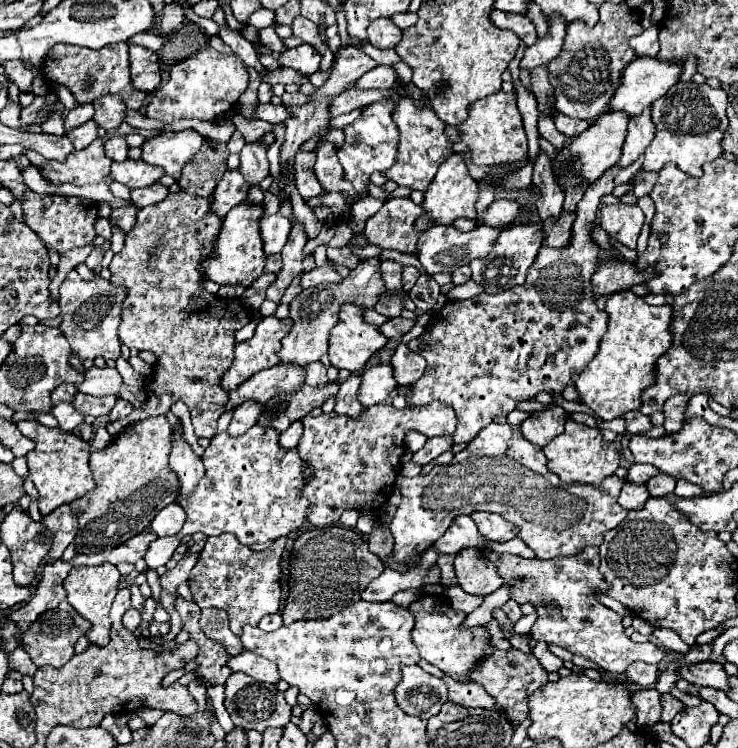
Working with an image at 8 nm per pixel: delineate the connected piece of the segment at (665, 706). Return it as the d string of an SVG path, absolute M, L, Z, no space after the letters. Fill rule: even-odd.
M662 694L662 712L660 721L665 723L672 722L672 718L678 714L678 712L682 712L682 710L686 710L686 706L678 700L678 698L674 698L672 694Z

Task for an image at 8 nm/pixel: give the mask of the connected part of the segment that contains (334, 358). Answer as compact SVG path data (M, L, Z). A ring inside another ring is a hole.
M342 304L340 320L330 332L328 356L334 368L360 372L368 358L378 352L388 340L376 326L362 320L362 310L356 304Z

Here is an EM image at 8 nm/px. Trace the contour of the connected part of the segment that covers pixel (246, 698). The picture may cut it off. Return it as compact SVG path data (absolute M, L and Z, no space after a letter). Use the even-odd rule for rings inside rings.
M234 672L226 680L226 700L224 706L234 722L234 726L242 730L258 730L264 732L264 728L278 726L282 728L284 724L290 722L292 708L284 700L284 694L276 688L276 684L266 684L266 682L256 682L244 672Z

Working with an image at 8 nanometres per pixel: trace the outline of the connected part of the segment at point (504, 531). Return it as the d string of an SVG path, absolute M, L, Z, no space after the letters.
M472 512L470 516L476 522L478 530L488 540L506 542L506 540L512 540L516 536L516 532L518 532L516 526L512 526L510 522L506 522L500 514L492 514L492 512Z

